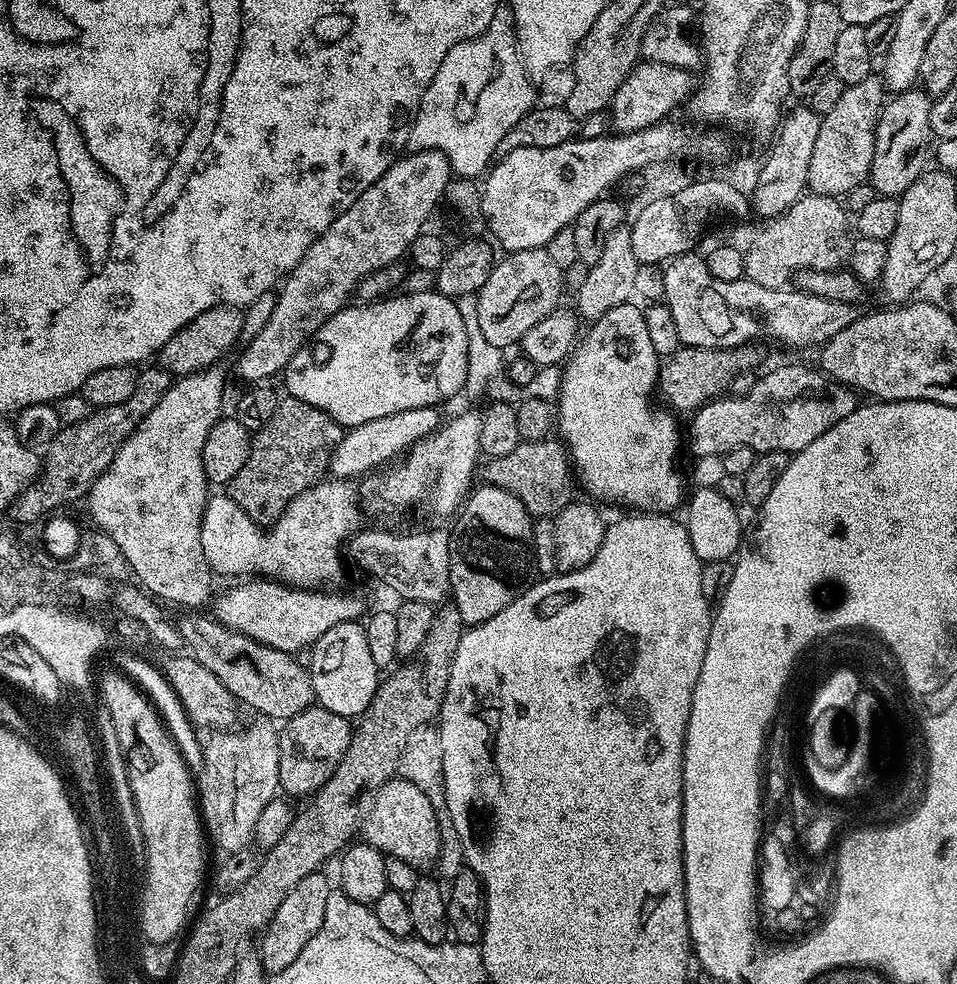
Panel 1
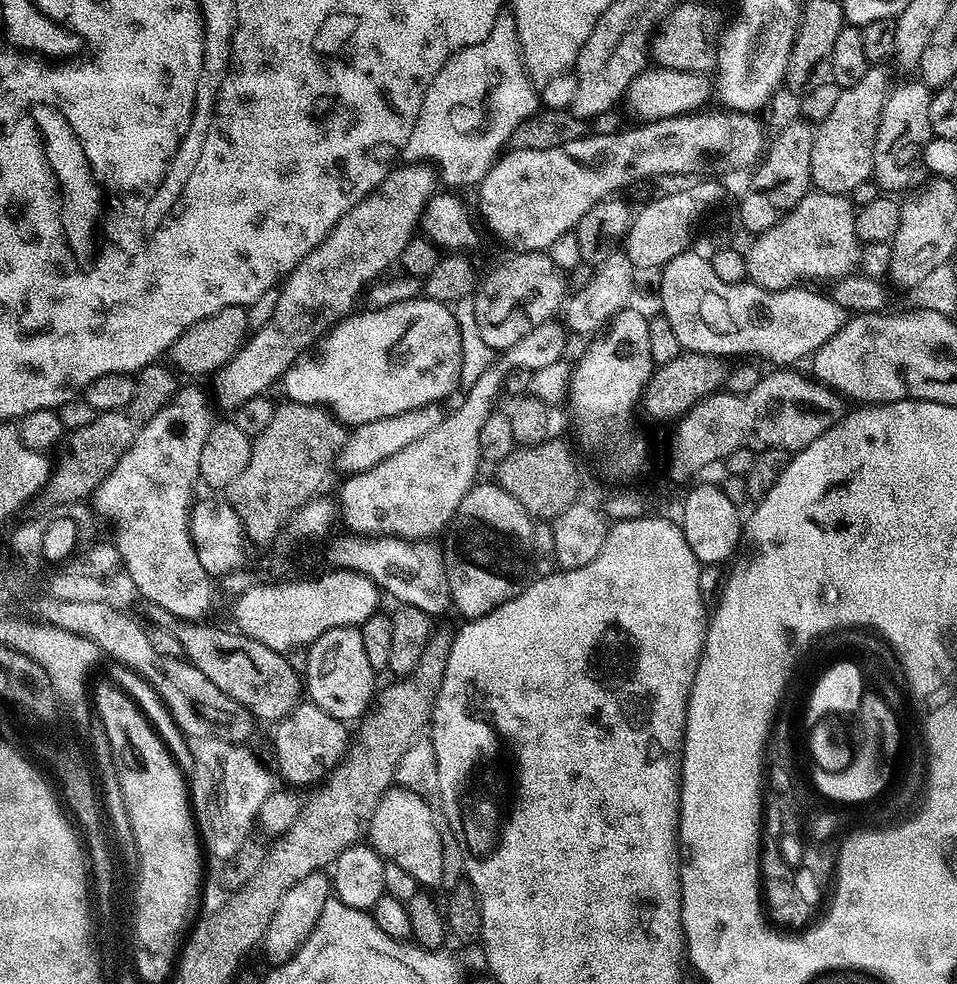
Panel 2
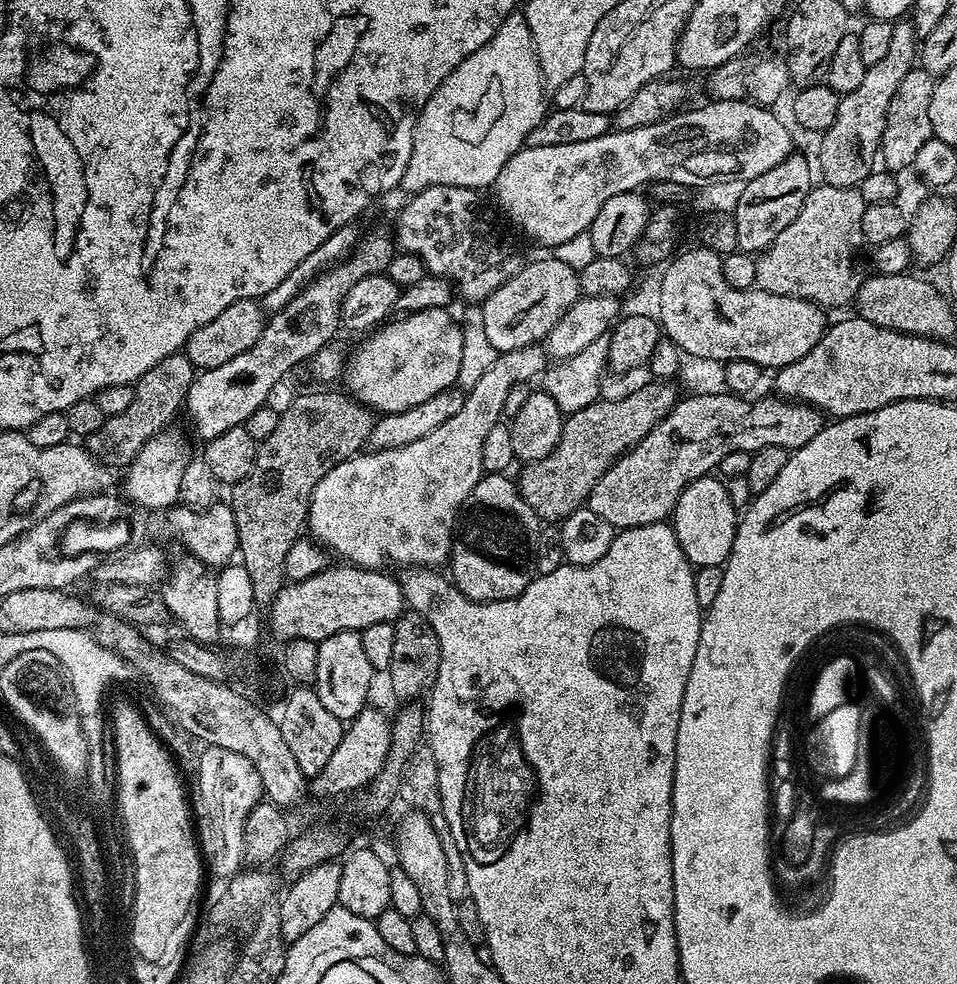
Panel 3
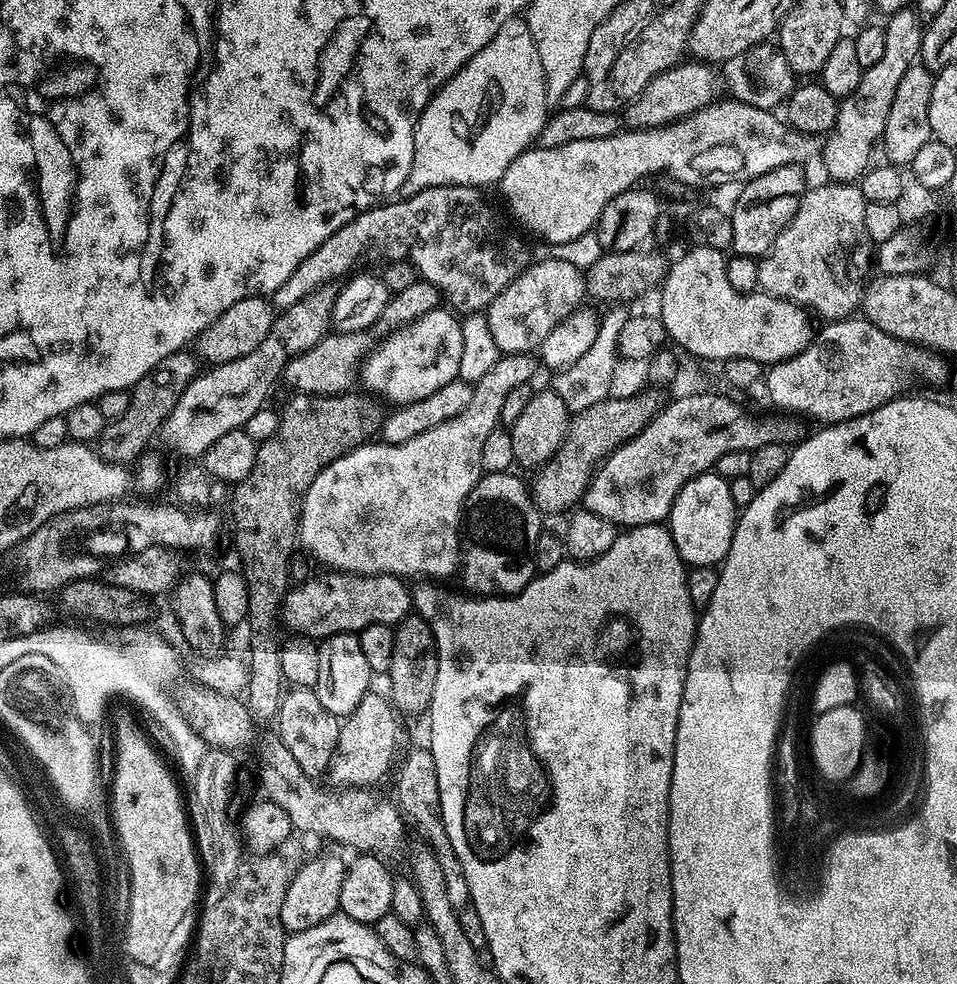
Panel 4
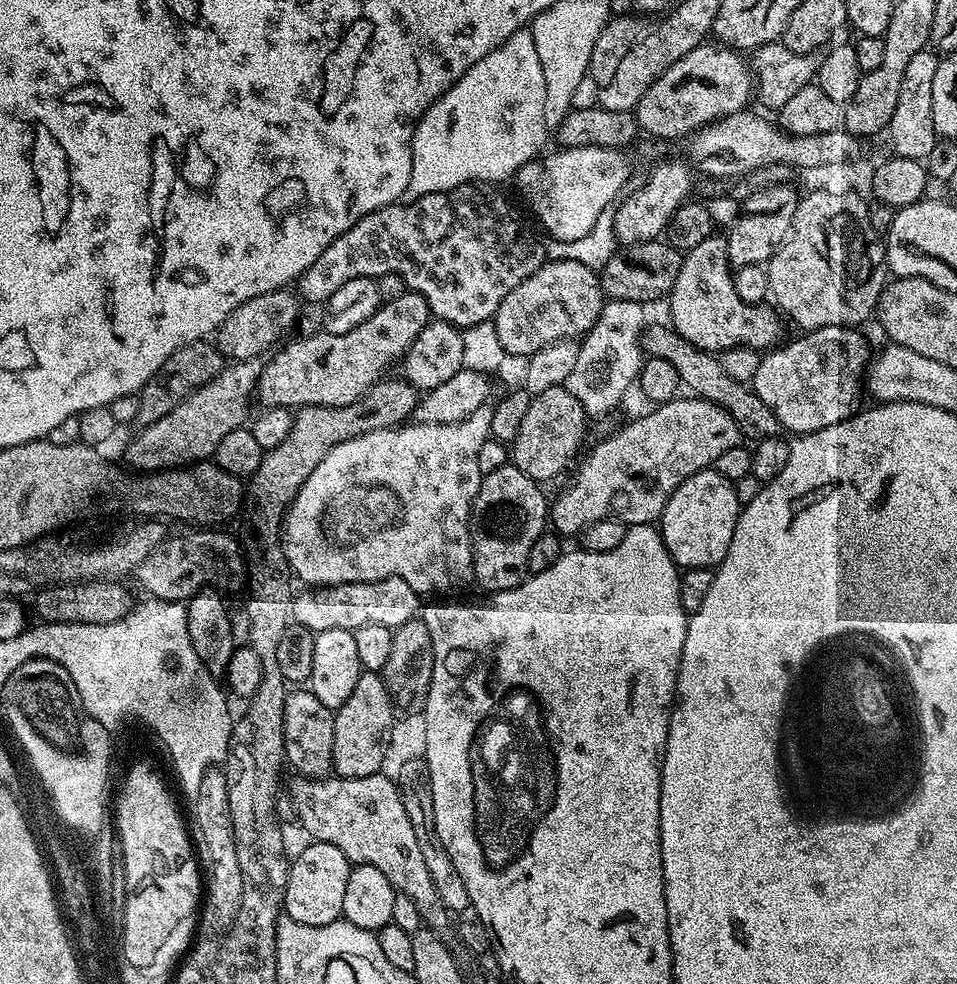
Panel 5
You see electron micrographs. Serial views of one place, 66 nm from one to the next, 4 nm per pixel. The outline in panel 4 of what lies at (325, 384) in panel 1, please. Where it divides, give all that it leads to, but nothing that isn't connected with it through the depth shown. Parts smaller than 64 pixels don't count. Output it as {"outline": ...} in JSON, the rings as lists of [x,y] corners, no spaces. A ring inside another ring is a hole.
{"outline":[[[447,307],[431,308],[422,318],[418,318],[412,324],[405,324],[403,328],[397,328],[391,335],[382,340],[371,355],[362,365],[362,384],[369,393],[379,397],[393,400],[393,405],[418,402],[418,398],[430,398],[434,390],[442,390],[446,382],[457,379],[460,375],[458,365],[462,363],[462,326],[460,320]]]}

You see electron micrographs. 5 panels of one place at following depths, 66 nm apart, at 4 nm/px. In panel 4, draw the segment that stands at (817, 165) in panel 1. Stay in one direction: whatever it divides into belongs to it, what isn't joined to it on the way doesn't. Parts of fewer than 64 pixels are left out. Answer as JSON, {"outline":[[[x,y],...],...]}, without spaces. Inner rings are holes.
{"outline":[[[909,6],[891,13],[888,24],[883,25],[886,47],[882,58],[875,66],[864,69],[858,90],[840,100],[838,118],[832,131],[824,140],[822,161],[831,179],[836,182],[856,182],[868,171],[873,163],[872,151],[877,151],[886,130],[886,118],[890,118],[890,106],[894,106],[894,90],[902,82],[902,74],[919,57],[925,25],[920,24],[921,13]],[[872,160],[872,161],[871,161]]]}

